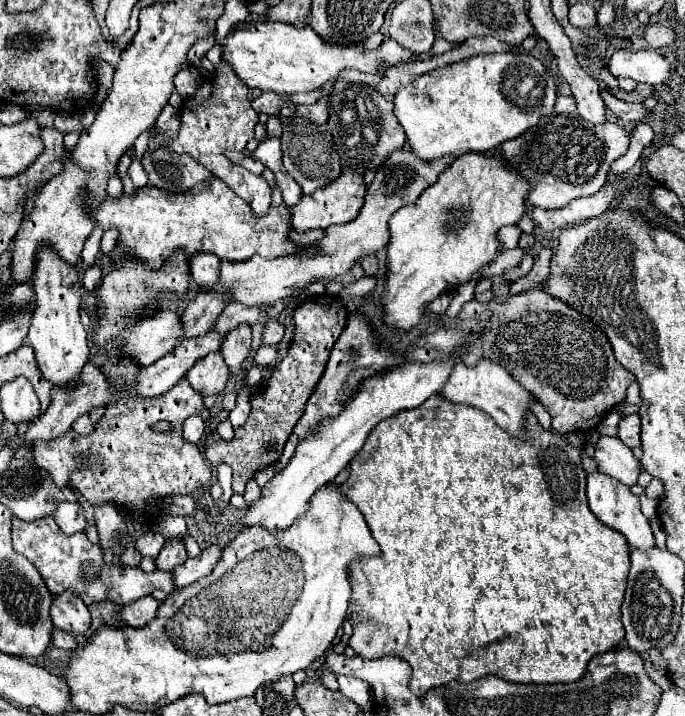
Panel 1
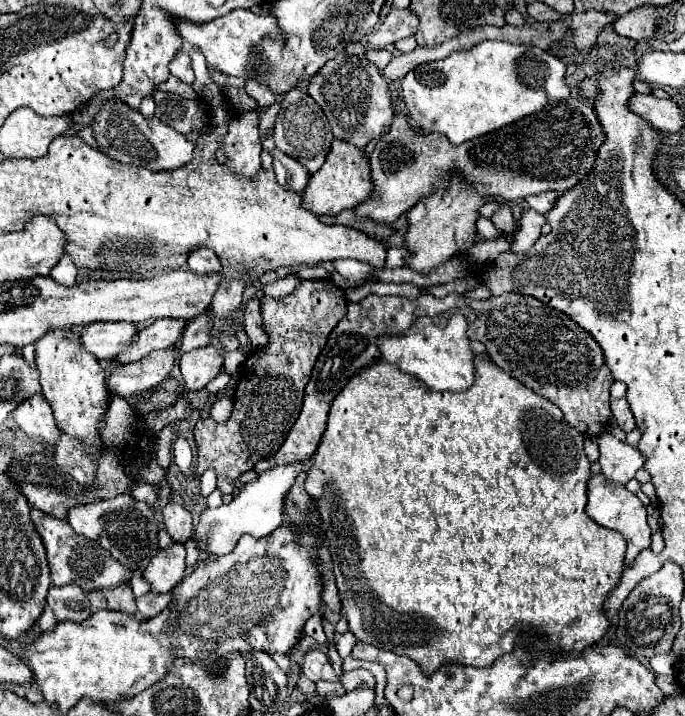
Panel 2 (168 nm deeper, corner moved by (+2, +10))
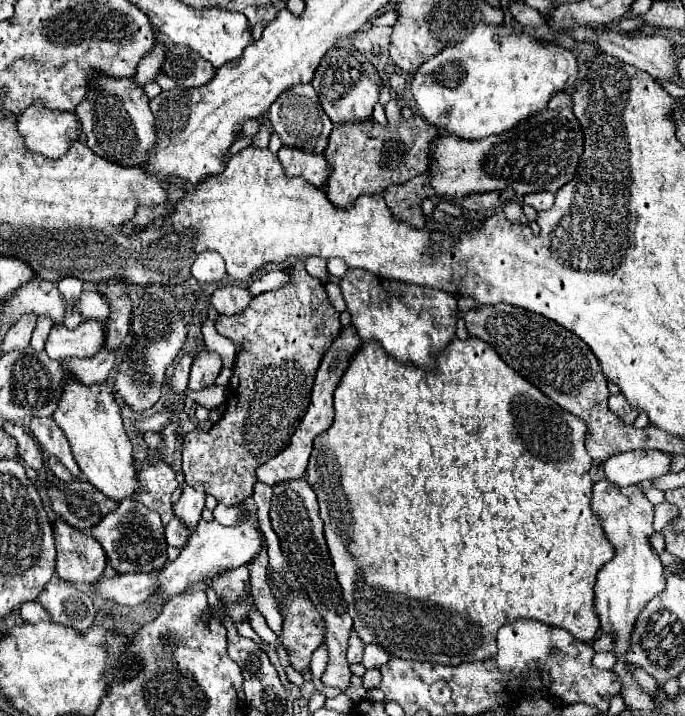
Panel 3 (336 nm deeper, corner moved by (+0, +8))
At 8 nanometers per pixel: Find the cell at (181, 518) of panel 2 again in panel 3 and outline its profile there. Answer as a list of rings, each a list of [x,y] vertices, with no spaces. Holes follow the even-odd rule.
[[[185,486],[181,498],[173,504],[173,514],[191,530],[201,520],[201,512],[205,506],[205,492],[201,486],[191,488]]]

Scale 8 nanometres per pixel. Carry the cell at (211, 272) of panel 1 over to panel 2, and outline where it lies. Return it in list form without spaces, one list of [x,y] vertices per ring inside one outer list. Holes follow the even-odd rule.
[[[197,248],[193,254],[189,254],[187,264],[195,274],[217,274],[217,272],[221,272],[219,258],[215,256],[213,250],[207,250],[207,248]]]

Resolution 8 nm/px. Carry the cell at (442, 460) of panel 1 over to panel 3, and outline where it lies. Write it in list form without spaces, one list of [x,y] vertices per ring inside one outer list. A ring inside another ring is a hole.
[[[455,338],[445,350],[443,354],[439,356],[439,372],[437,374],[431,374],[431,372],[423,372],[421,368],[413,366],[413,364],[399,364],[395,360],[391,360],[385,350],[381,346],[375,346],[375,344],[363,344],[363,348],[353,356],[347,372],[343,374],[337,390],[335,390],[335,420],[333,420],[333,426],[323,432],[321,436],[315,438],[315,446],[313,446],[313,454],[309,458],[309,466],[307,466],[307,482],[309,486],[315,490],[317,498],[319,498],[319,514],[321,514],[321,520],[325,524],[325,538],[327,538],[327,546],[329,546],[329,554],[331,554],[331,560],[333,560],[333,568],[335,568],[335,574],[337,574],[337,580],[343,588],[343,598],[347,602],[347,608],[349,608],[349,614],[353,618],[353,630],[359,634],[359,638],[363,640],[363,644],[377,644],[377,646],[383,646],[383,650],[387,650],[391,656],[397,656],[397,658],[407,658],[407,660],[425,660],[425,662],[435,662],[435,664],[463,664],[465,660],[471,662],[471,660],[487,660],[487,658],[493,658],[497,654],[497,648],[495,648],[495,634],[501,626],[509,624],[509,622],[515,622],[517,618],[535,618],[535,620],[541,620],[545,624],[551,624],[551,626],[561,626],[565,630],[569,630],[579,642],[589,642],[595,638],[595,634],[599,632],[599,616],[595,614],[595,596],[593,596],[593,586],[595,586],[595,576],[597,572],[601,570],[603,564],[609,562],[609,558],[615,554],[615,548],[607,542],[605,534],[603,534],[603,528],[599,528],[599,520],[593,516],[591,508],[589,508],[589,502],[591,502],[591,490],[593,490],[593,482],[589,478],[589,468],[593,464],[593,458],[587,454],[585,446],[583,446],[583,440],[585,440],[585,432],[587,432],[587,426],[581,418],[573,416],[571,412],[563,410],[561,406],[557,406],[551,398],[547,398],[545,394],[541,394],[541,390],[537,390],[533,384],[529,384],[525,378],[521,378],[517,372],[513,372],[499,356],[497,352],[487,346],[483,340],[479,338],[469,338],[469,340],[459,340]],[[457,614],[465,616],[469,620],[471,626],[457,626]],[[469,628],[473,630],[479,630],[479,640],[473,644],[469,642],[469,638],[465,640],[465,634],[469,632]]]

